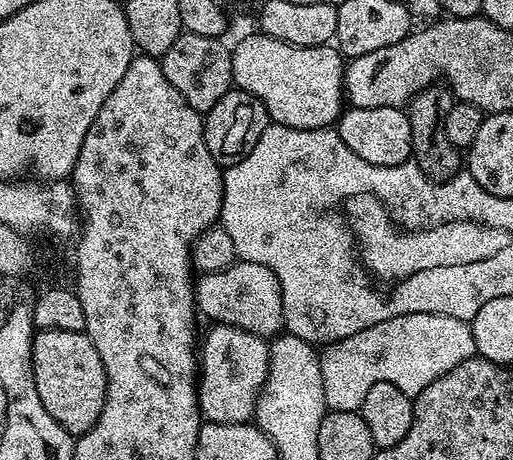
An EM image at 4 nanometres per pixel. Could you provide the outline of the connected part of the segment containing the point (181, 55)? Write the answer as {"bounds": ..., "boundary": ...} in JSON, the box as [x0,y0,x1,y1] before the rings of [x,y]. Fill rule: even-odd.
{"bounds":[159,32,234,114],"boundary":[[[181,32],[179,39],[167,47],[167,51],[159,59],[163,75],[167,75],[167,83],[187,99],[191,108],[199,114],[206,114],[234,88],[233,83],[233,54],[230,46],[224,40]]]}

